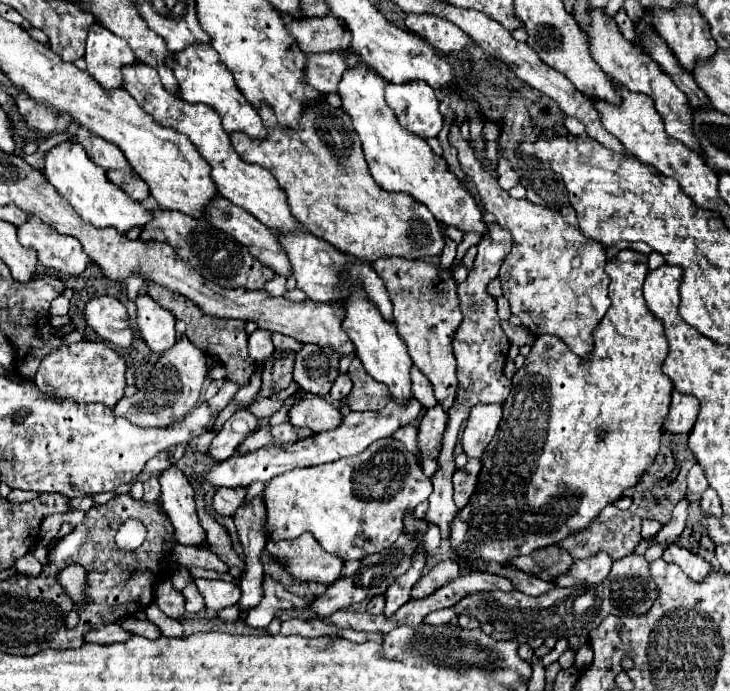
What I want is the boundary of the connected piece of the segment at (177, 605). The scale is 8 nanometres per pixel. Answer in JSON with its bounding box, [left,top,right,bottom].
[154,580,186,620]

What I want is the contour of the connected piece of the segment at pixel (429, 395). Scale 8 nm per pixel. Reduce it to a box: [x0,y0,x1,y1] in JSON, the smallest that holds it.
[410,366,436,408]

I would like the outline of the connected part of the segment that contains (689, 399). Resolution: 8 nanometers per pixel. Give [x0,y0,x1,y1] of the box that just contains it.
[662,390,698,434]

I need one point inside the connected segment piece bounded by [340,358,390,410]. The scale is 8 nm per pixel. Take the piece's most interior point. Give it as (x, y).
(367, 394)

